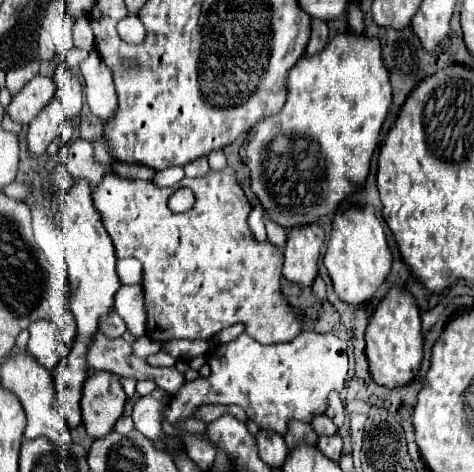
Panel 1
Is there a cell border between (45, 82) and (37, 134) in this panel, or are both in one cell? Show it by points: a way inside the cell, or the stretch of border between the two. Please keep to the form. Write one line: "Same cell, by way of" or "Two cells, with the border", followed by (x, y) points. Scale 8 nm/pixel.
Two cells, with the border (26, 127), (42, 112), (42, 109), (46, 108), (47, 104), (50, 104), (51, 100), (53, 100), (53, 98), (56, 97)

